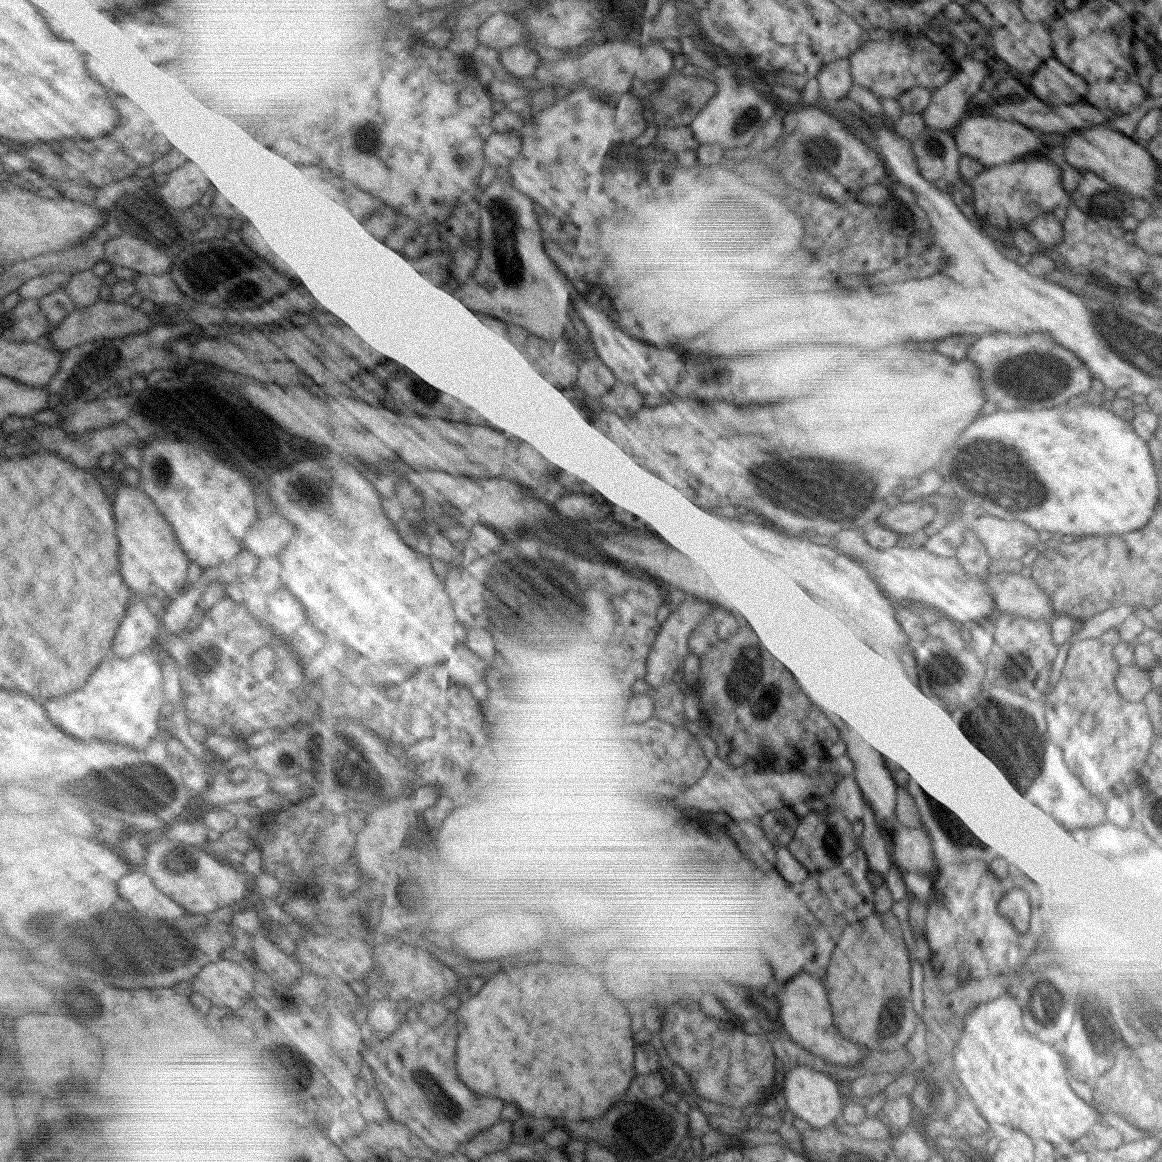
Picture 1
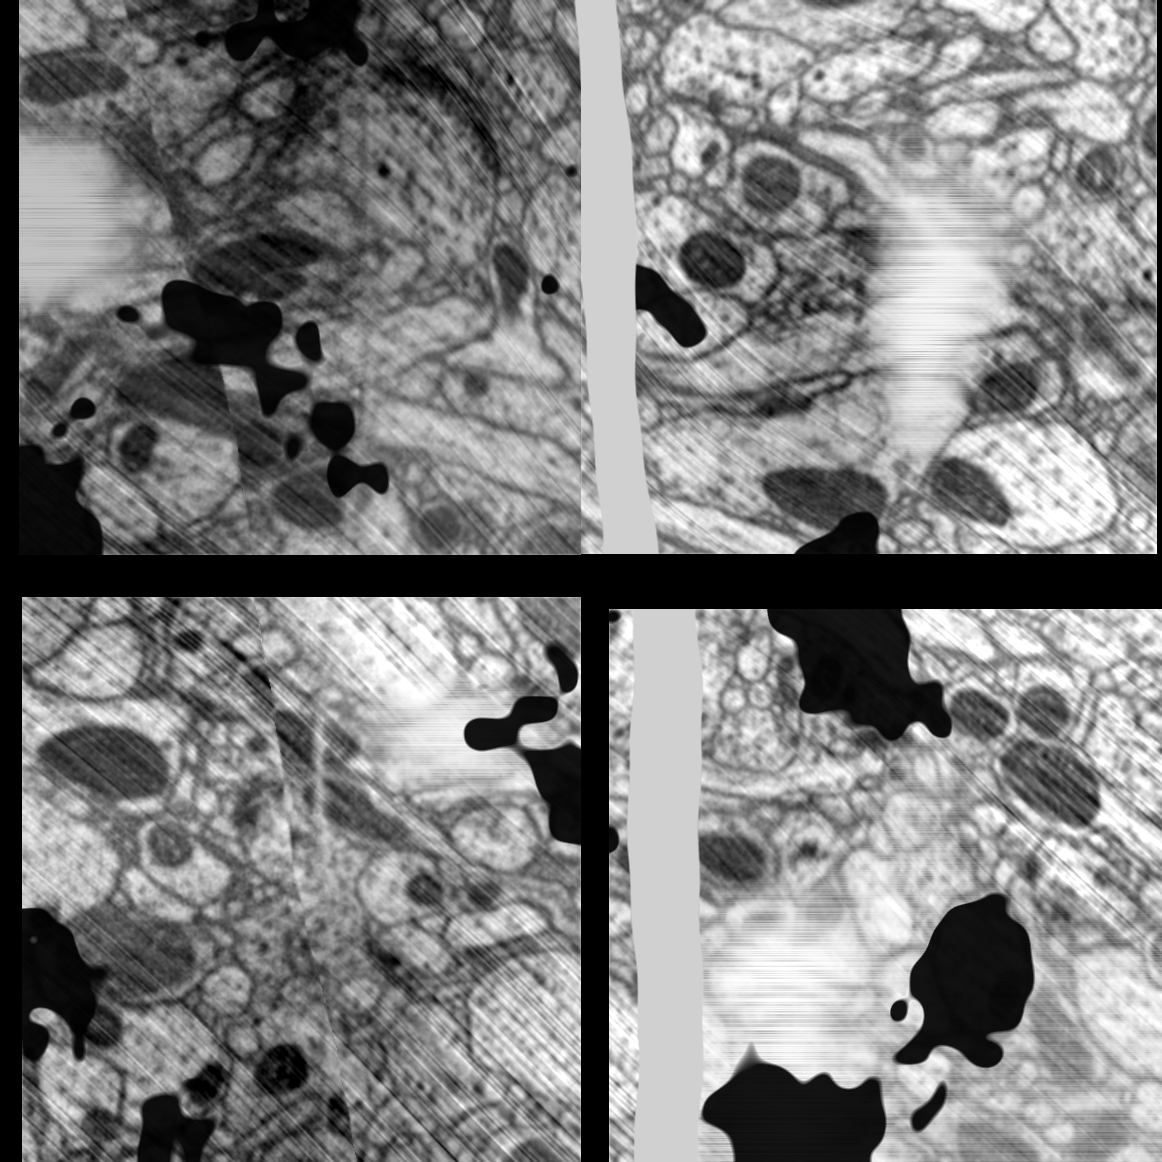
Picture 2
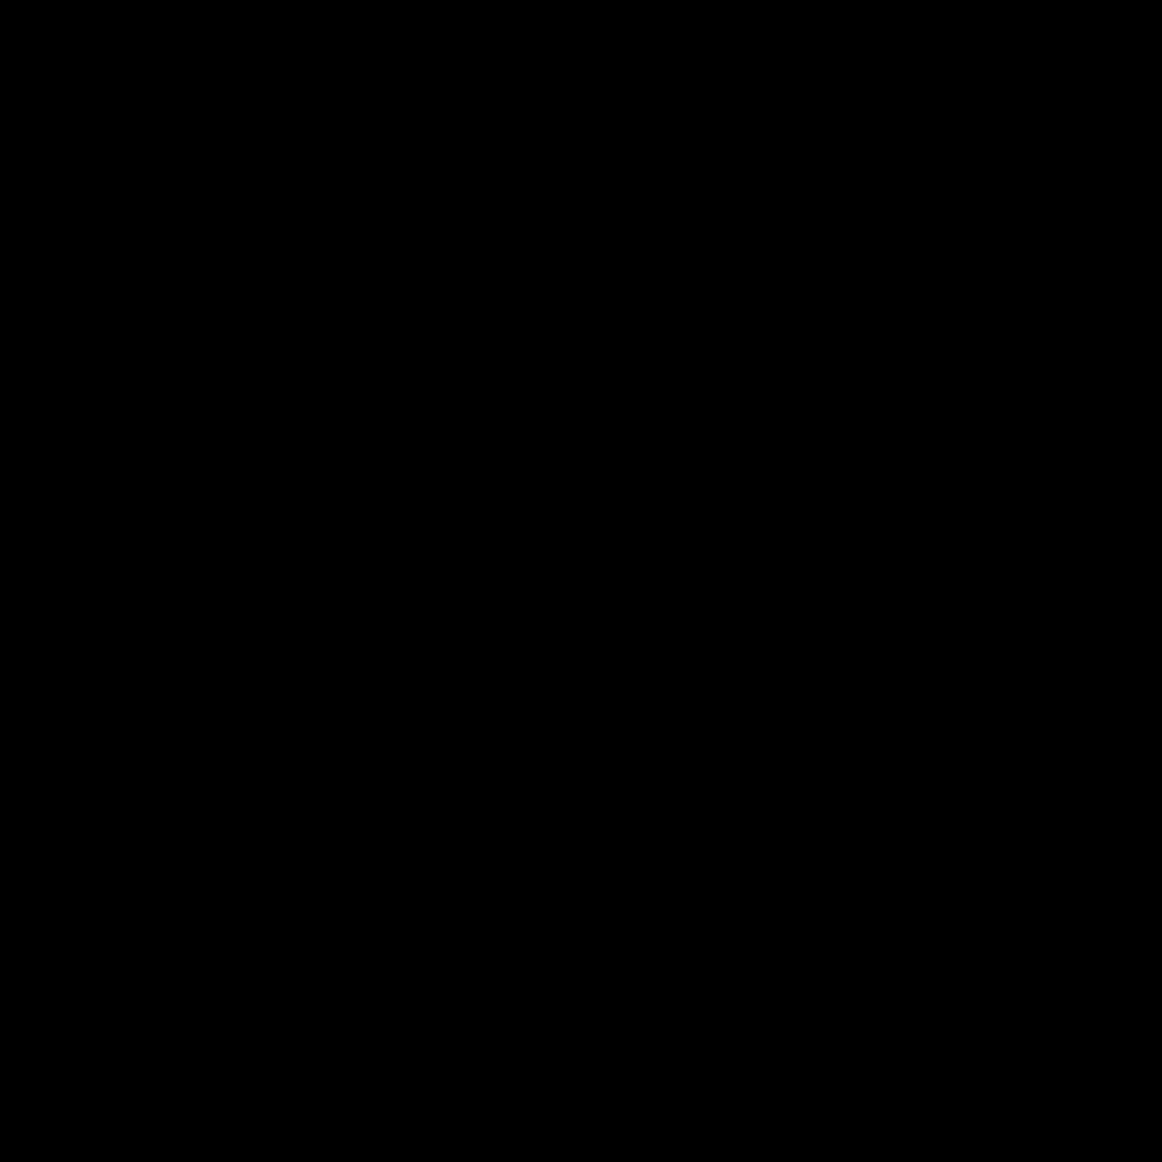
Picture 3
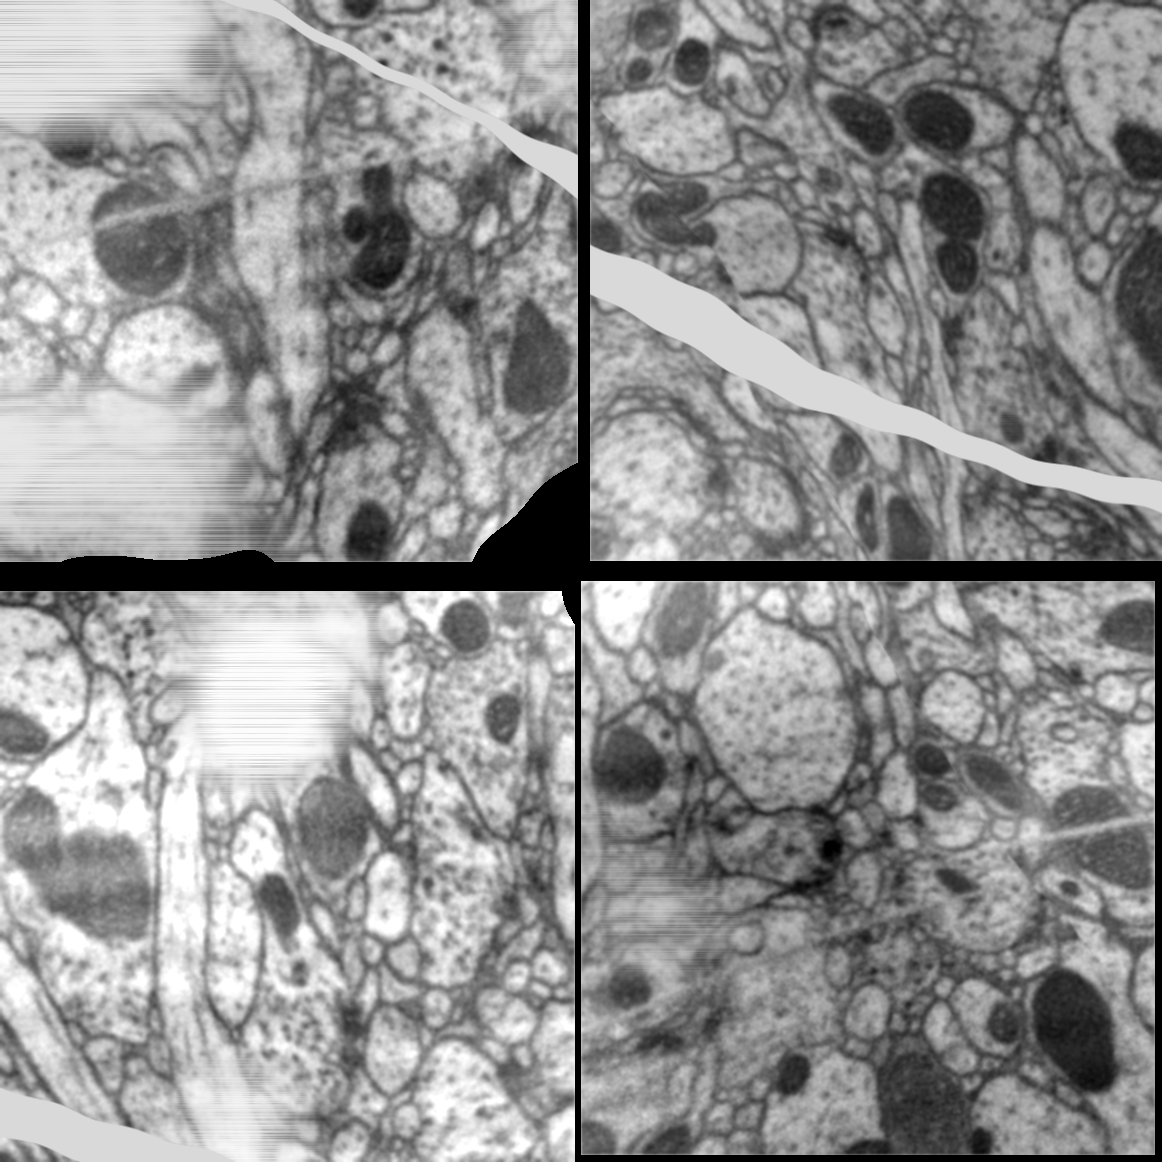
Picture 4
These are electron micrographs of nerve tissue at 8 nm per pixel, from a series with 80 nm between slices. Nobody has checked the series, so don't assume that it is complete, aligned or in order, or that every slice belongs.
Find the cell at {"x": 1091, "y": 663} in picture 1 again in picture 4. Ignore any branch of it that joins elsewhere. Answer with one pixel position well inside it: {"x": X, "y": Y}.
{"x": 849, "y": 51}

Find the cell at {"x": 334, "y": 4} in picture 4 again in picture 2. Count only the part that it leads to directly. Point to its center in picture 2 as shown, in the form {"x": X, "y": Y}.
{"x": 517, "y": 345}

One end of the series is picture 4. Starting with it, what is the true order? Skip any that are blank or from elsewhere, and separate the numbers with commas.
4, 2, 1

